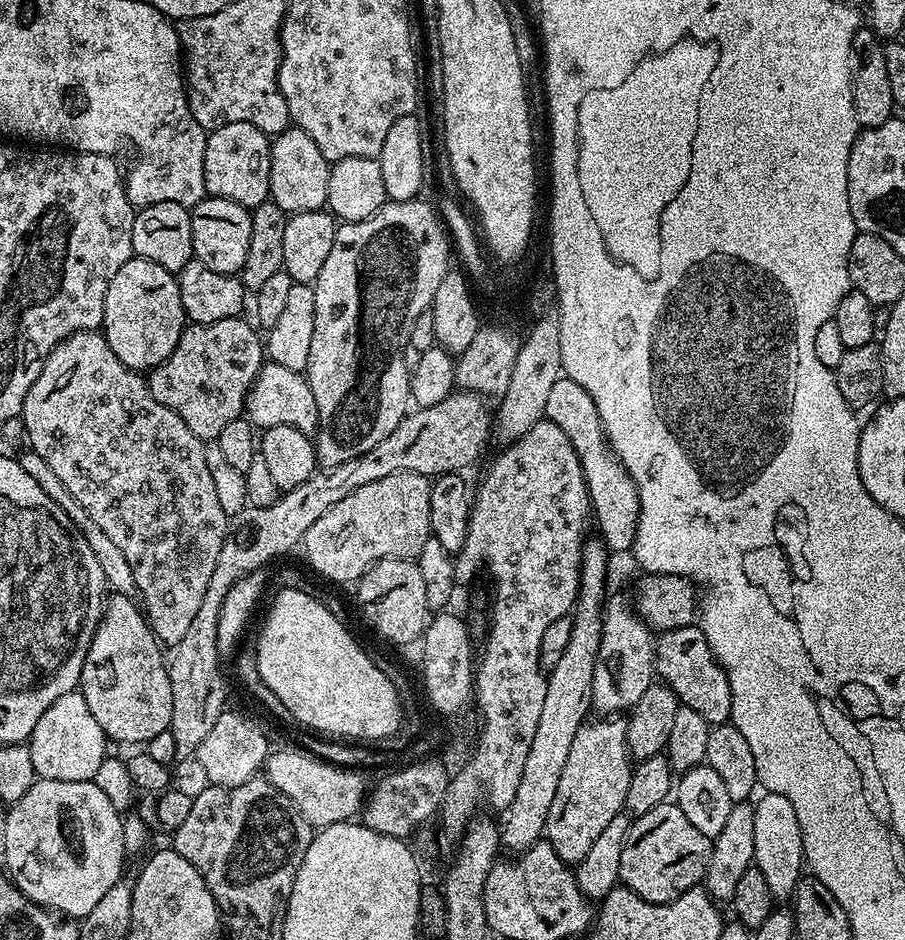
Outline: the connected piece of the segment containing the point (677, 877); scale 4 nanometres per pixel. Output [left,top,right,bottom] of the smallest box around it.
[620,802,713,904]

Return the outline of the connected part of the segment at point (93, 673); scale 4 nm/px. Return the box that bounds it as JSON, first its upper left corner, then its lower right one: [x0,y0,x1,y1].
[78,593,174,746]

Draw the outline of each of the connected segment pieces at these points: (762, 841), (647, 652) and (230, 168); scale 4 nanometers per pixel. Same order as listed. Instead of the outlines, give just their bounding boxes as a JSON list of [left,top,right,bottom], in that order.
[[754,792,806,902],[592,597,656,714],[204,122,270,208]]

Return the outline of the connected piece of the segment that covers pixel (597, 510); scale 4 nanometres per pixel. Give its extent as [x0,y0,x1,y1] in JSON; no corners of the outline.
[544,378,640,553]

